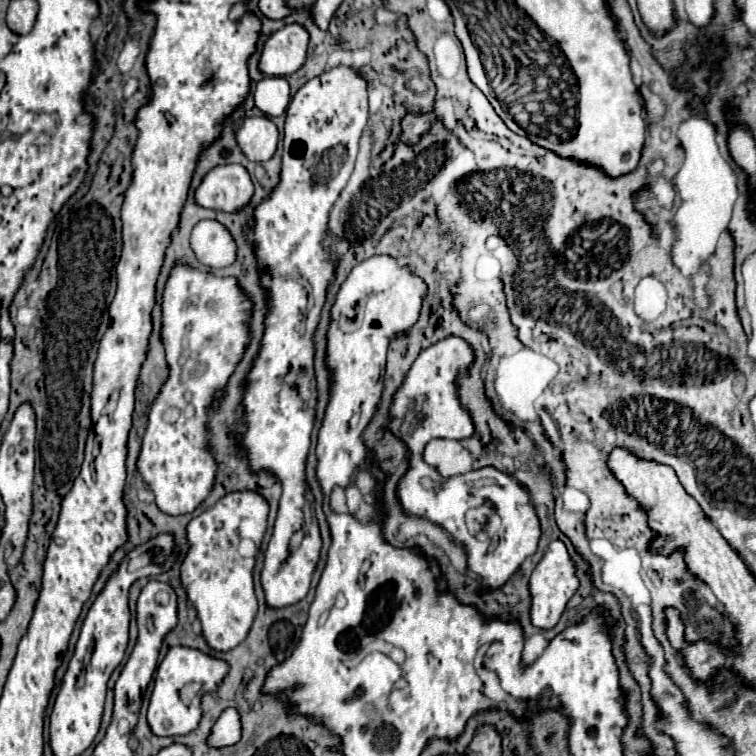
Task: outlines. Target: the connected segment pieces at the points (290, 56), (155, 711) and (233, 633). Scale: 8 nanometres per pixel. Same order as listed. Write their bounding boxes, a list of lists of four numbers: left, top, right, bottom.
[[260,23,308,77],[148,647,230,737],[182,491,268,651]]

